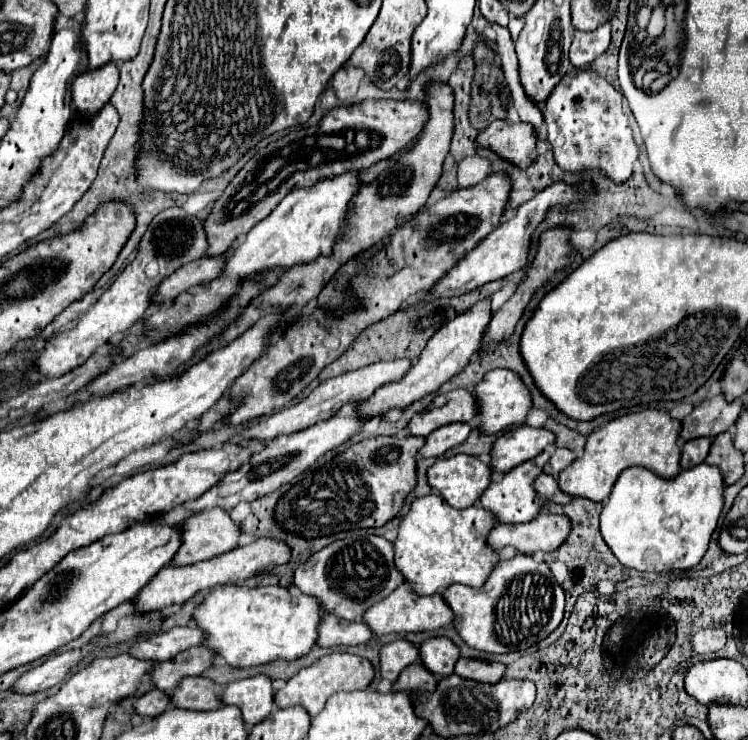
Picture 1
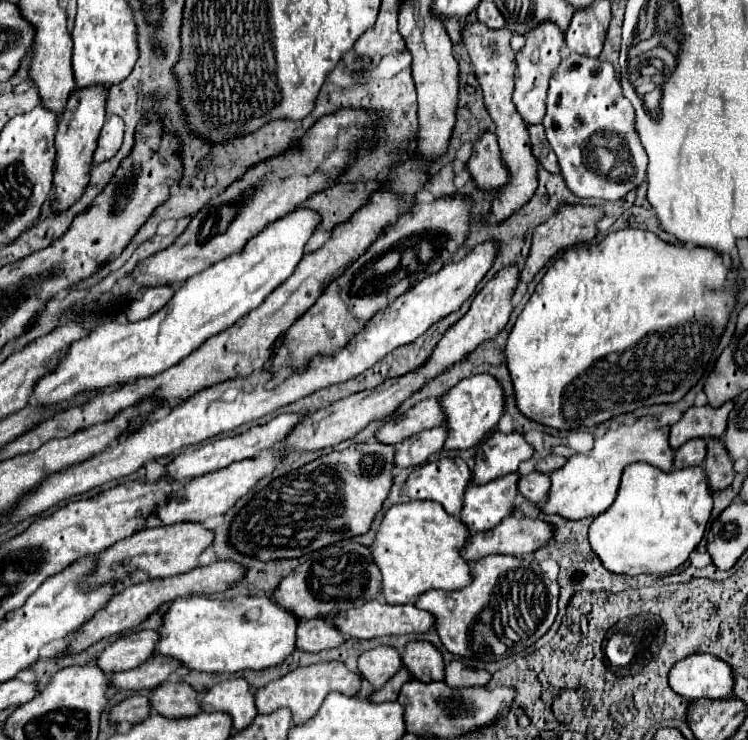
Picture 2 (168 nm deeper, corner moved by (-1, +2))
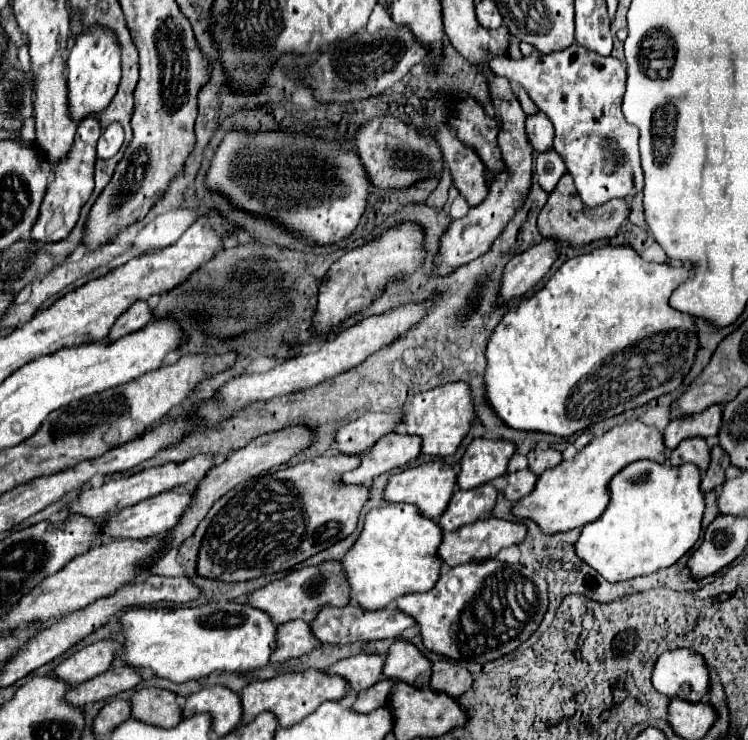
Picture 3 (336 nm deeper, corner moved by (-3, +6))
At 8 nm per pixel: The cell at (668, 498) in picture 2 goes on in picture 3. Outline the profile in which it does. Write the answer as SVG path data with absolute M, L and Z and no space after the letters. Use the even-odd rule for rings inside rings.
M634 461L612 479L610 503L596 521L582 529L576 553L612 583L650 575L674 565L694 547L702 531L704 509L704 491L700 489L696 465L672 467L654 461Z

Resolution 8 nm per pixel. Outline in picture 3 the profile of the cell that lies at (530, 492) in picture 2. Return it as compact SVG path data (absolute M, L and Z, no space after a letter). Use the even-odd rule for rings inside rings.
M530 469L508 473L508 485L504 489L504 497L510 501L520 501L528 493L532 493L532 489L536 487L536 481L538 481L538 475L534 475Z

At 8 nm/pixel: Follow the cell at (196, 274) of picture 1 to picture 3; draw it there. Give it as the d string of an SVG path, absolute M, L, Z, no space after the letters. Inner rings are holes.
M136 301L136 303L132 303L128 307L128 311L124 311L118 317L118 321L112 325L110 335L106 339L114 341L114 339L118 339L122 335L128 335L128 333L134 333L134 331L142 329L148 321L152 321L152 317L154 317L152 313L154 313L154 309L148 305L148 301Z

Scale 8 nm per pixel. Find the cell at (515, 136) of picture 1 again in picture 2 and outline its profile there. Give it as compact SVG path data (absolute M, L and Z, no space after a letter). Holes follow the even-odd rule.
M484 133L474 143L466 169L474 185L482 191L496 191L506 185L508 173L506 173L506 167L502 165L494 133Z

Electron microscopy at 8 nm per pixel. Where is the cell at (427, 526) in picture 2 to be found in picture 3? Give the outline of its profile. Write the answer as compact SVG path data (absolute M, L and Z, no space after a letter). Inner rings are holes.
M396 503L372 509L366 515L362 535L344 557L344 569L352 587L352 603L374 611L390 605L396 597L428 591L436 585L436 577L440 577L442 569L438 547L444 531L434 519L418 511L416 505Z

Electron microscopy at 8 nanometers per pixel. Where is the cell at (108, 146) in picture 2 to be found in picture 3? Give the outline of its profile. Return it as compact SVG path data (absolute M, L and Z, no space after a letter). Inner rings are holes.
M116 121L112 125L108 125L108 129L104 129L104 133L98 139L98 155L102 159L110 159L118 153L118 149L122 147L122 139L124 139L124 129L122 125L116 125Z

